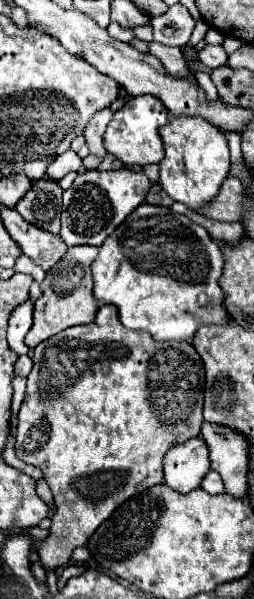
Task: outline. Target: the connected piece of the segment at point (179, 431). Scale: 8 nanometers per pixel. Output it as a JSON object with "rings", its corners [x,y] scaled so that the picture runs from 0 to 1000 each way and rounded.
{"rings":[[[402,511],[378,524],[378,534],[354,541],[323,544],[283,544],[260,548],[252,554],[157,571],[134,581],[126,591],[134,614],[110,628],[110,648],[102,648],[102,664],[87,671],[79,691],[71,691],[71,711],[63,711],[63,758],[79,768],[150,778],[173,788],[173,801],[189,805],[205,825],[213,825],[213,841],[220,841],[220,858],[205,861],[205,878],[189,898],[165,905],[165,912],[134,912],[150,922],[150,935],[181,955],[213,955],[276,938],[276,925],[291,915],[331,912],[362,888],[504,831],[520,831],[543,821],[567,821],[614,808],[638,805],[638,765],[646,758],[693,745],[717,741],[764,728],[787,725],[787,708],[795,708],[795,671],[803,671],[803,608],[764,584],[756,574],[740,571],[693,571],[693,568],[646,568],[622,571],[606,568],[583,554],[559,551],[504,551],[472,541],[457,511]]]}

